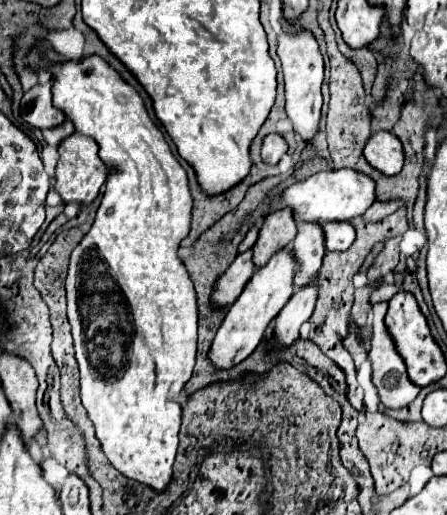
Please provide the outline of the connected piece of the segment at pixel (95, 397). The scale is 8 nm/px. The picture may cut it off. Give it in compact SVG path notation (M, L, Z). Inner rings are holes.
M101 57L53 65L51 75L55 107L65 111L75 131L93 137L99 145L99 157L117 169L105 183L107 189L91 231L71 253L65 279L67 319L81 375L81 403L93 421L95 437L109 463L125 477L163 493L171 483L181 425L181 407L173 401L191 377L197 349L195 289L177 257L179 243L187 237L191 223L187 173L173 157L163 133L149 119L139 93Z

